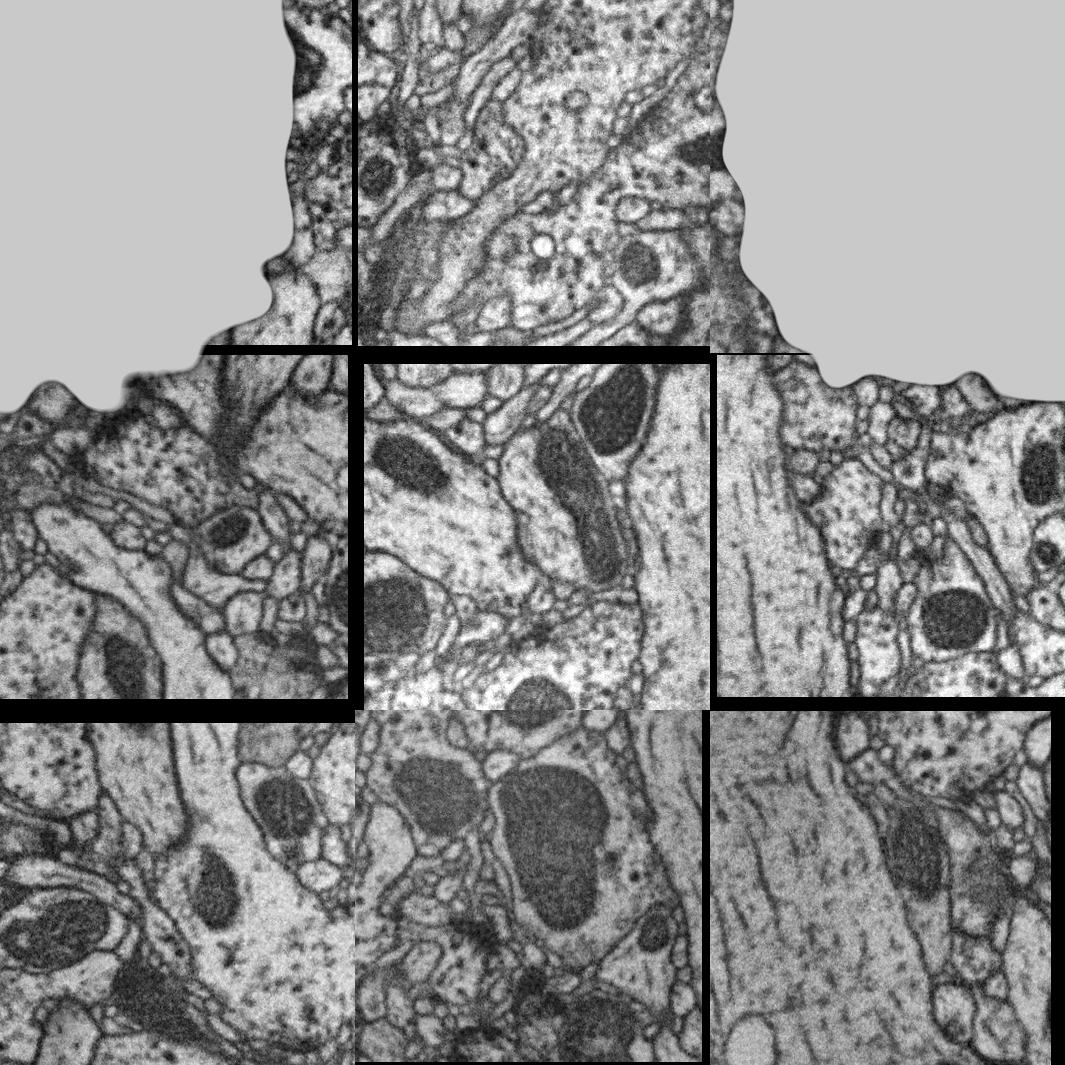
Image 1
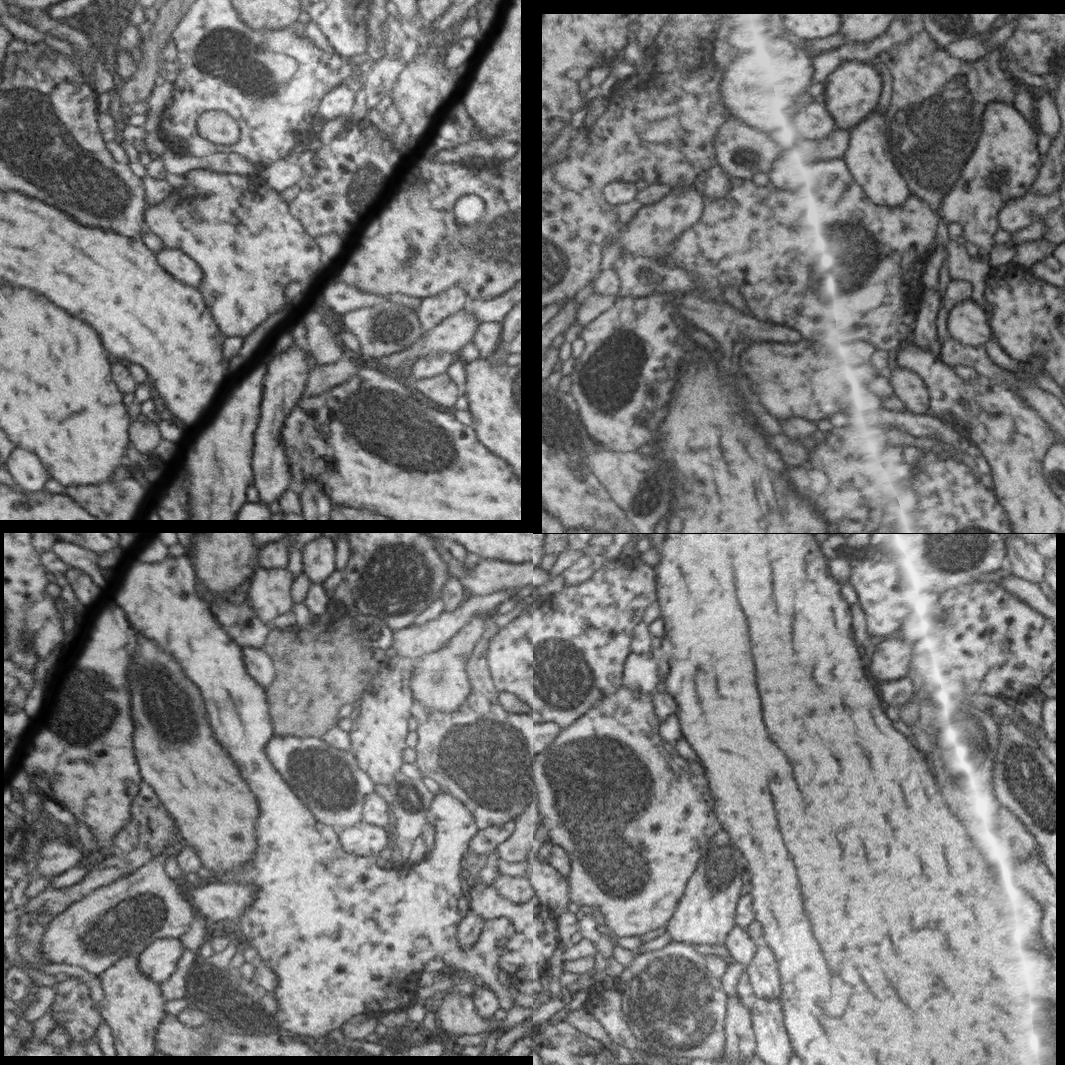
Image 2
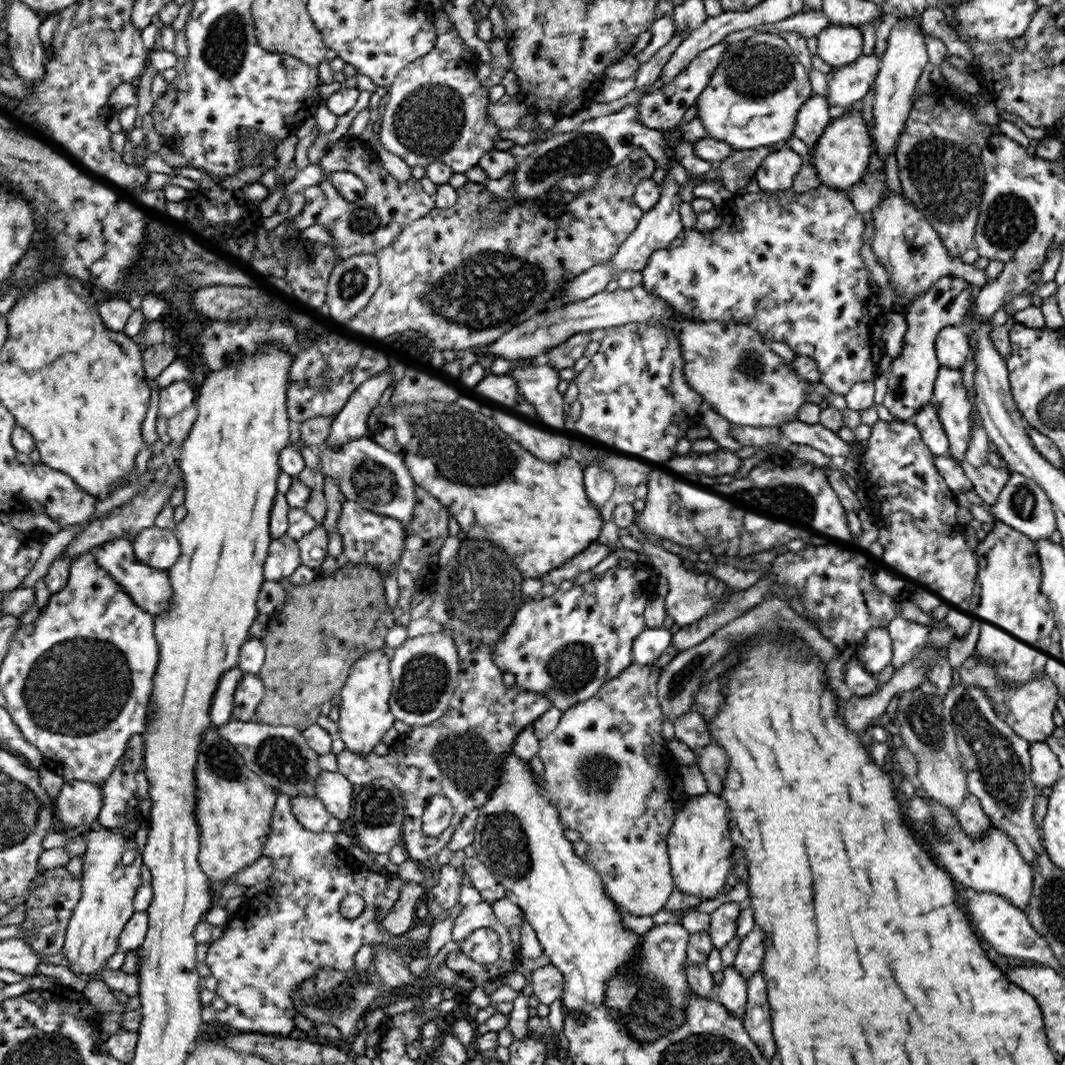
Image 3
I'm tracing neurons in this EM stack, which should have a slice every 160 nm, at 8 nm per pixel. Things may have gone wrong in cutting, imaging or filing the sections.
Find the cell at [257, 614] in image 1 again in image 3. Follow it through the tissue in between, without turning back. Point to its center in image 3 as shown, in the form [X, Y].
[285, 557]

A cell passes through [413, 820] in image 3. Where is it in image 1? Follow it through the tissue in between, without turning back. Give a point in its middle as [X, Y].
[441, 789]

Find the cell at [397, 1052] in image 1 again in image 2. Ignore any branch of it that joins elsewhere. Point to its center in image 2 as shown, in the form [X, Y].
[458, 1012]

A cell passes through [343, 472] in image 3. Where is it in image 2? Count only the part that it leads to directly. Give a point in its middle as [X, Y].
[491, 576]

